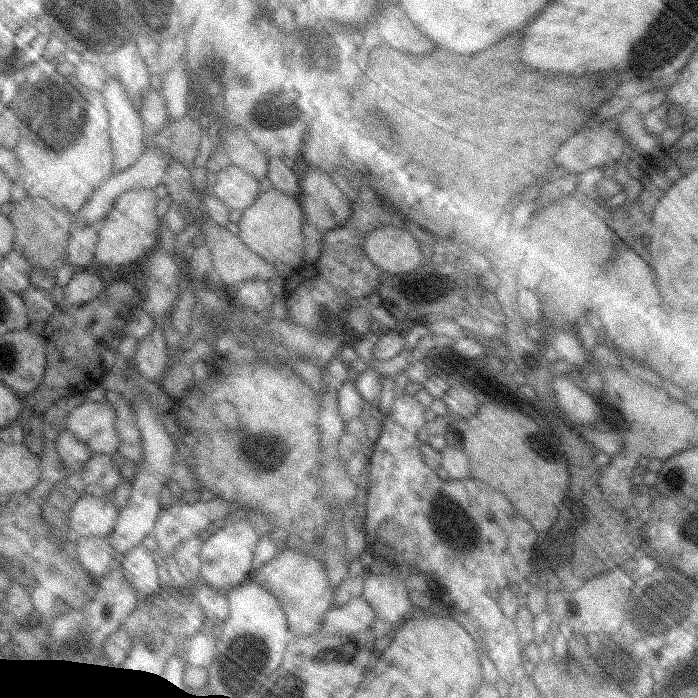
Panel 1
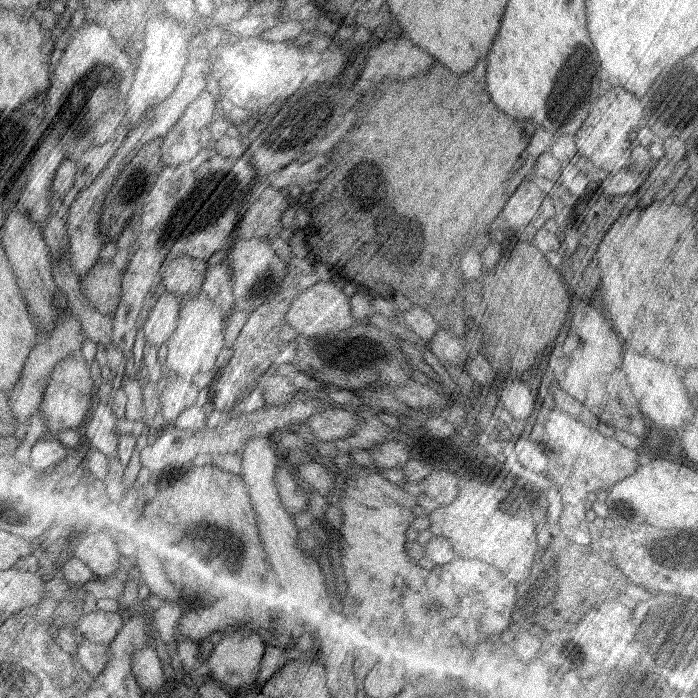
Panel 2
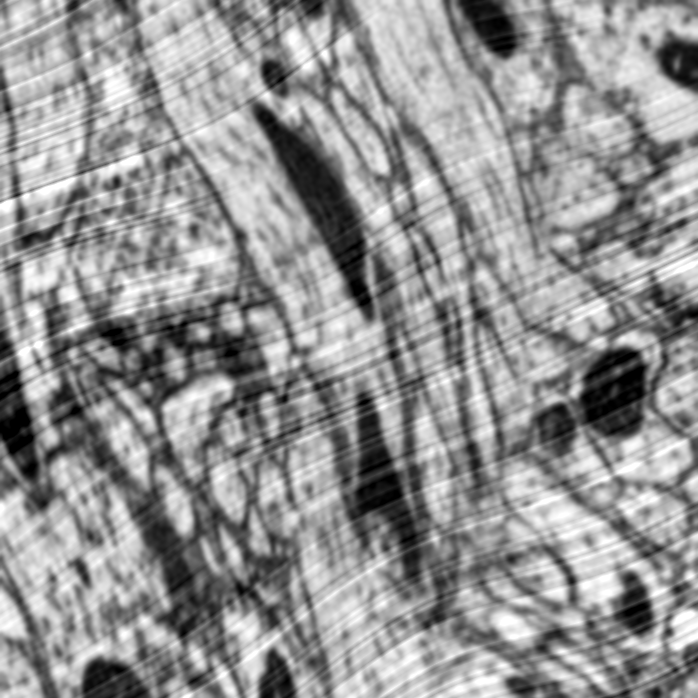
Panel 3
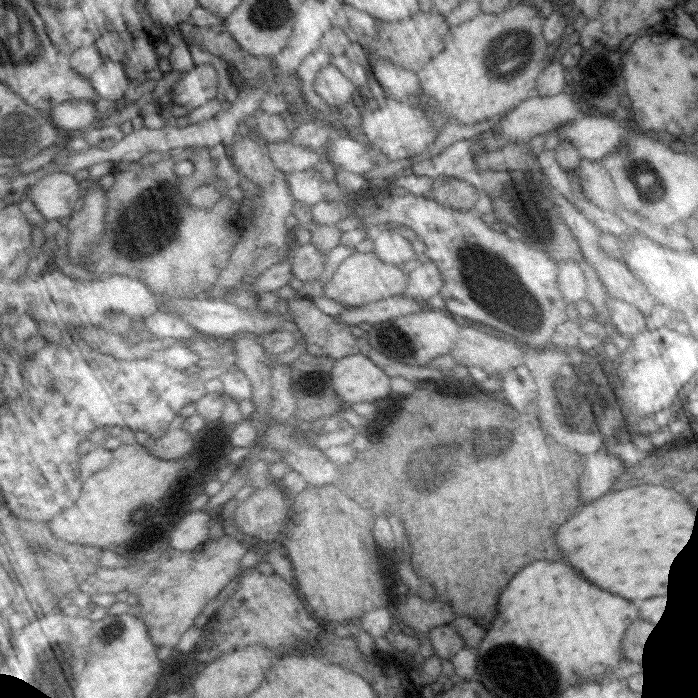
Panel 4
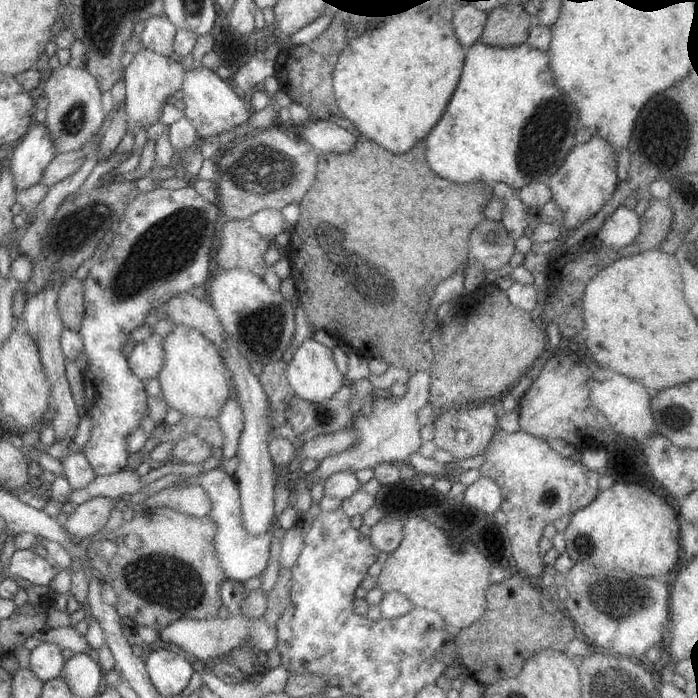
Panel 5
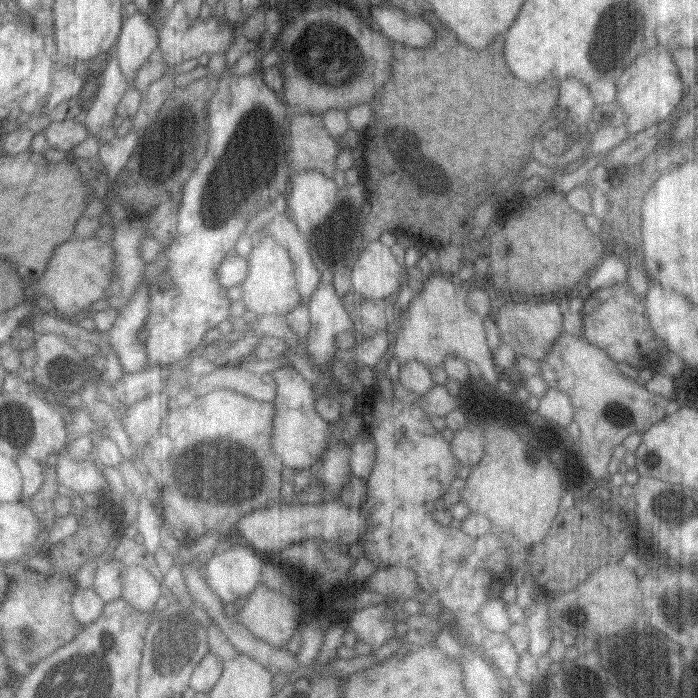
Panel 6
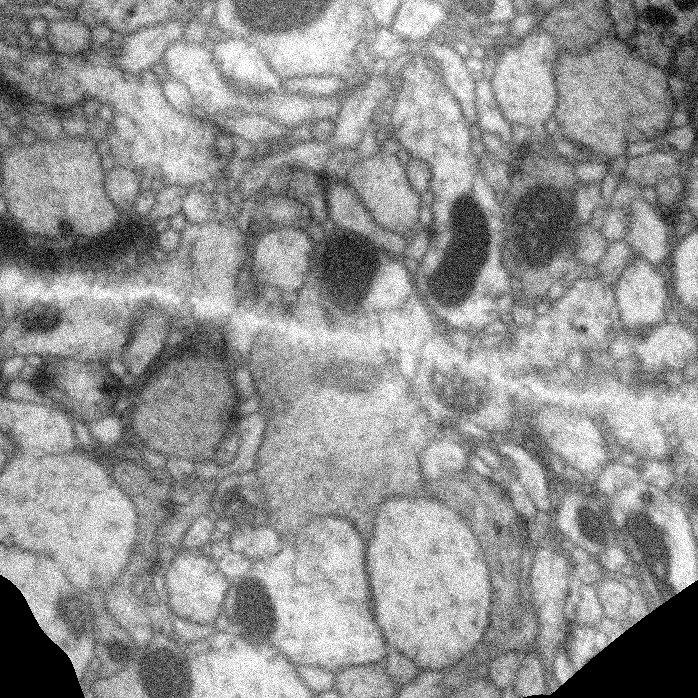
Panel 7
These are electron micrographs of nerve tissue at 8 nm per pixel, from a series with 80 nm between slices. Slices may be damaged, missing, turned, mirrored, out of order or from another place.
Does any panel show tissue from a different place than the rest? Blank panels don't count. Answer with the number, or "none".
3

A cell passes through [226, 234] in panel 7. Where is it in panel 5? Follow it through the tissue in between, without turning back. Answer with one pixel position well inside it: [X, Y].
[390, 433]

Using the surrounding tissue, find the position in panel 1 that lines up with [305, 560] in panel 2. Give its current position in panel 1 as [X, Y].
[339, 462]

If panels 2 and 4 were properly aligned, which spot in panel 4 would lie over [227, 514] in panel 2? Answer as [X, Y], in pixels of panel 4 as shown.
[165, 266]

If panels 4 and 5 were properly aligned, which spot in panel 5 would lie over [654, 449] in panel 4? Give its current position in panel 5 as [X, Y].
[297, 101]

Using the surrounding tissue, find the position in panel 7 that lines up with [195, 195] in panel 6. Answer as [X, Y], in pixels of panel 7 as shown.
[484, 220]

